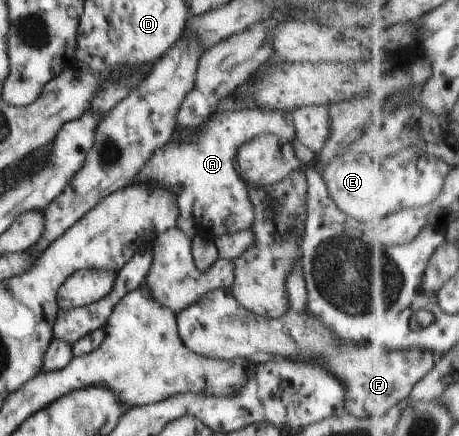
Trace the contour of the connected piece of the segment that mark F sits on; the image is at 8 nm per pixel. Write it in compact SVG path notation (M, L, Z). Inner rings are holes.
M299 262L285 280L285 289L289 302L288 314L284 318L267 319L249 313L234 300L229 288L217 288L205 297L187 306L175 314L177 333L188 350L197 355L208 358L237 361L245 359L256 362L260 358L282 357L291 361L317 363L328 374L337 378L344 387L344 406L348 414L358 414L358 418L366 418L366 410L390 410L395 406L406 404L410 393L422 381L438 361L438 356L432 349L414 347L413 349L385 349L384 347L369 346L368 343L357 345L350 341L336 340L337 336L326 326L321 325L314 311L309 313L307 308L307 294L302 278Z

